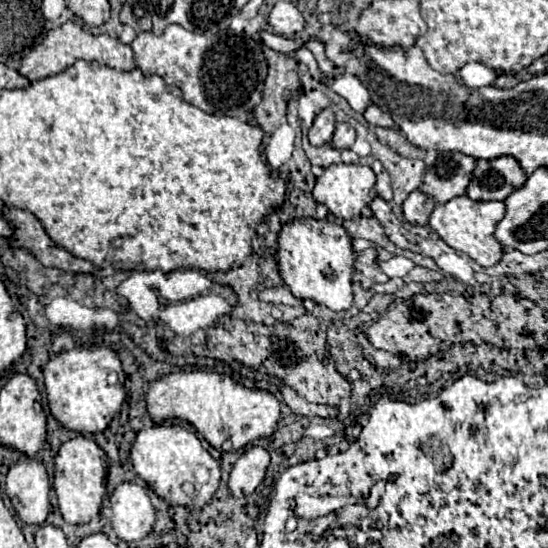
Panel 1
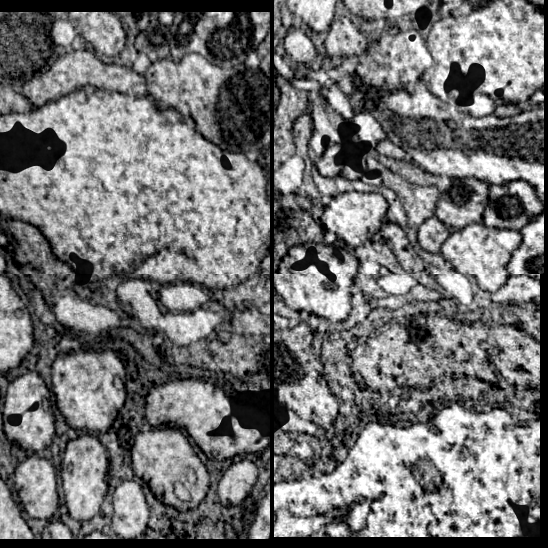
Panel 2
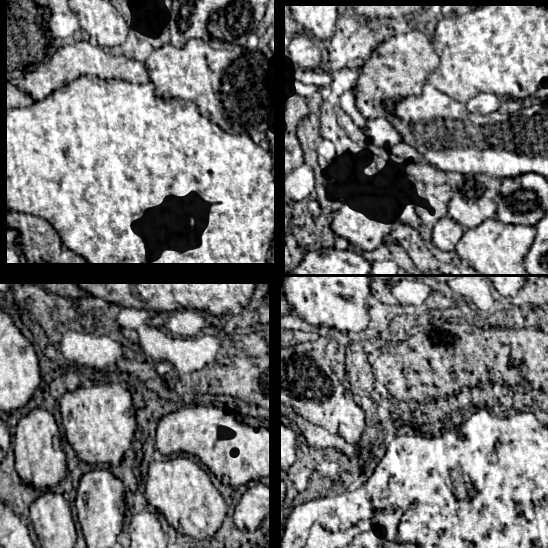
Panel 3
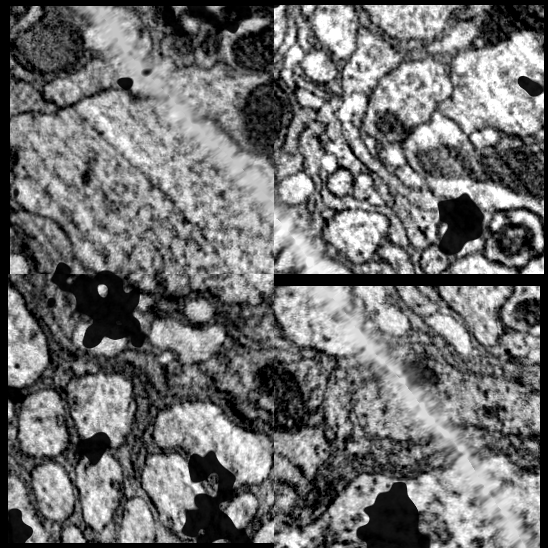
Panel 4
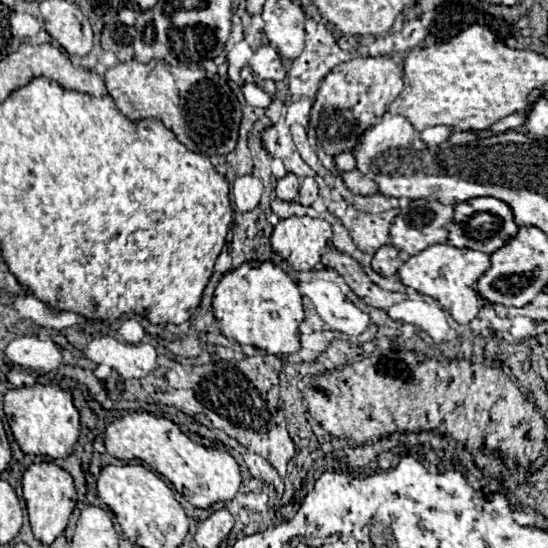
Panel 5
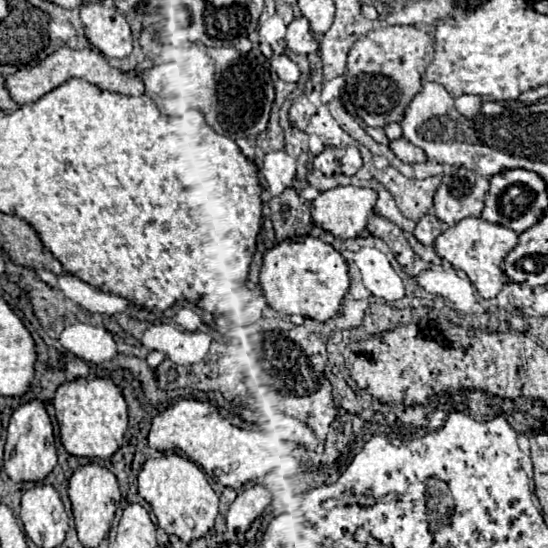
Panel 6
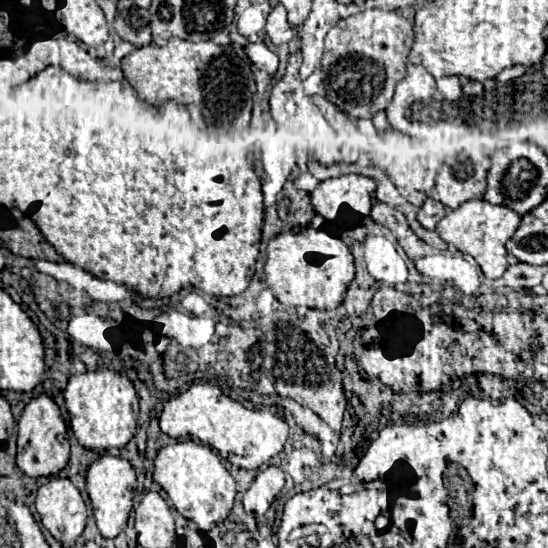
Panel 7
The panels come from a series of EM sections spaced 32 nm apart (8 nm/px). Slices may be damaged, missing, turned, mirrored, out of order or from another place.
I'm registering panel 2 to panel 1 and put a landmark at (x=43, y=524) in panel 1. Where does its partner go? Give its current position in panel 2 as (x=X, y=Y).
(x=50, y=517)

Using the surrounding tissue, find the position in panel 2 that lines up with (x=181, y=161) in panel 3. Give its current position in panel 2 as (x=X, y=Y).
(x=173, y=176)

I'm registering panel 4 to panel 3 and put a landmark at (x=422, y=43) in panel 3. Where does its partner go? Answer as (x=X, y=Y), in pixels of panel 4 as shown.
(x=438, y=70)

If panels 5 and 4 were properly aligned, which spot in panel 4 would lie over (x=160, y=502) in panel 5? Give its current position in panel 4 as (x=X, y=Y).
(x=190, y=492)

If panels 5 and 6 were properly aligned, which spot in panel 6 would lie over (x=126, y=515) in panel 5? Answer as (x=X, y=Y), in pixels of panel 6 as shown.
(x=161, y=505)

